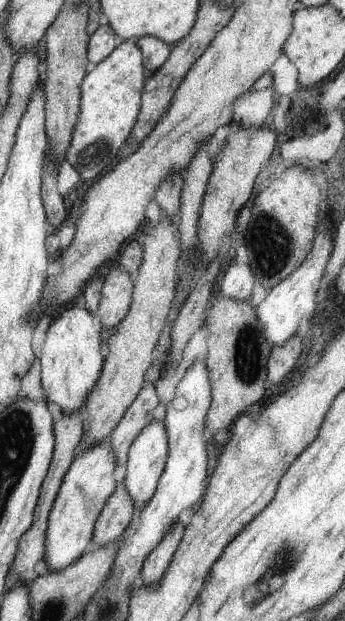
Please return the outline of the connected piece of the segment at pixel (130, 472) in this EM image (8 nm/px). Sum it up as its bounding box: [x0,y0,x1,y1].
[123,422,168,510]

